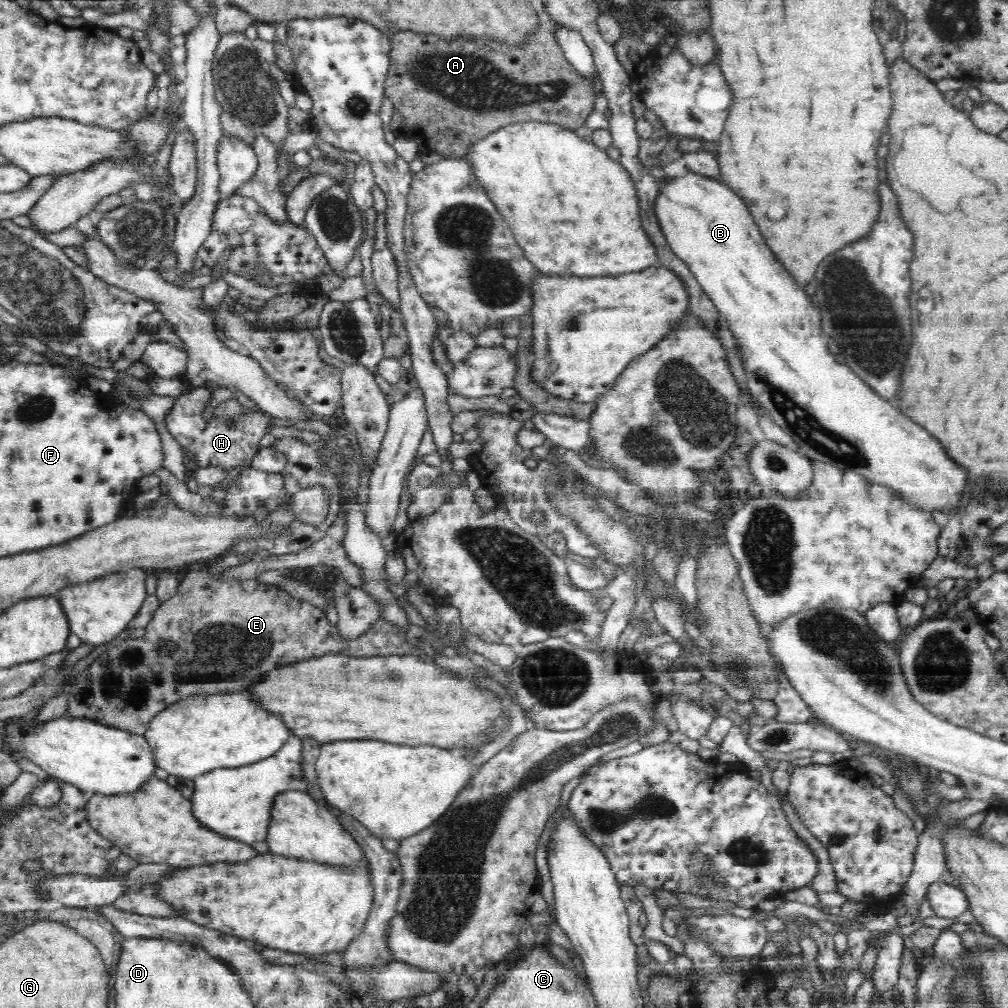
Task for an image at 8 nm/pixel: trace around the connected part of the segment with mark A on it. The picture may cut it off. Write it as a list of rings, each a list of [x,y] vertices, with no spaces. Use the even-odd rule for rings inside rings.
[[[542,19],[540,26],[532,36],[528,36],[528,42],[520,48],[519,46],[508,46],[507,44],[496,44],[496,42],[490,42],[486,38],[482,40],[476,40],[476,42],[466,42],[466,40],[444,40],[436,34],[416,34],[416,32],[402,32],[398,31],[393,34],[391,43],[393,49],[390,51],[391,66],[388,71],[388,76],[385,82],[385,98],[392,102],[395,111],[400,114],[404,127],[401,130],[401,134],[406,138],[417,141],[423,151],[436,152],[446,159],[460,159],[461,157],[467,157],[468,151],[474,143],[478,143],[479,140],[491,135],[492,132],[498,131],[499,128],[507,127],[514,123],[525,123],[528,121],[538,121],[541,123],[554,123],[563,126],[571,131],[578,130],[581,126],[584,126],[586,118],[592,112],[594,108],[594,89],[592,89],[592,83],[590,77],[580,76],[579,72],[567,61],[564,56],[563,49],[560,48],[555,41],[555,32],[563,28],[562,24],[556,21]]]

